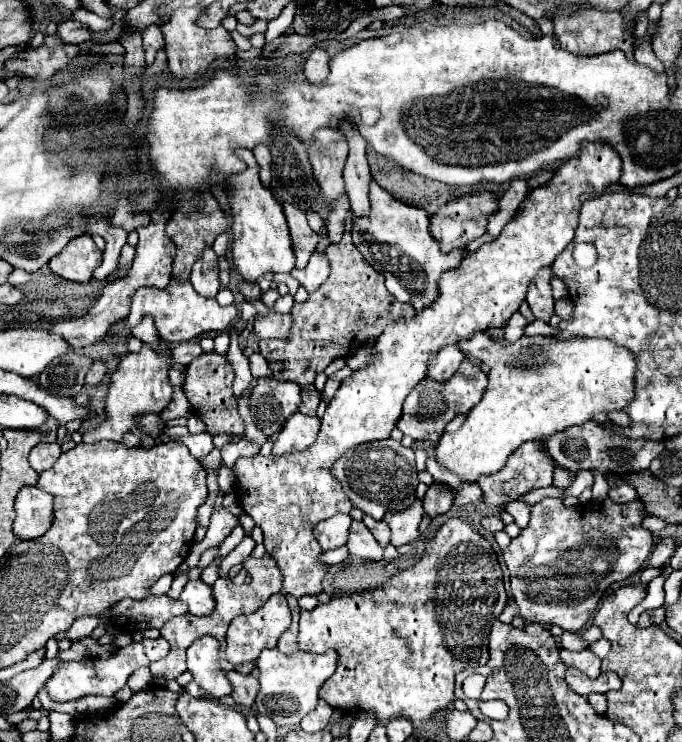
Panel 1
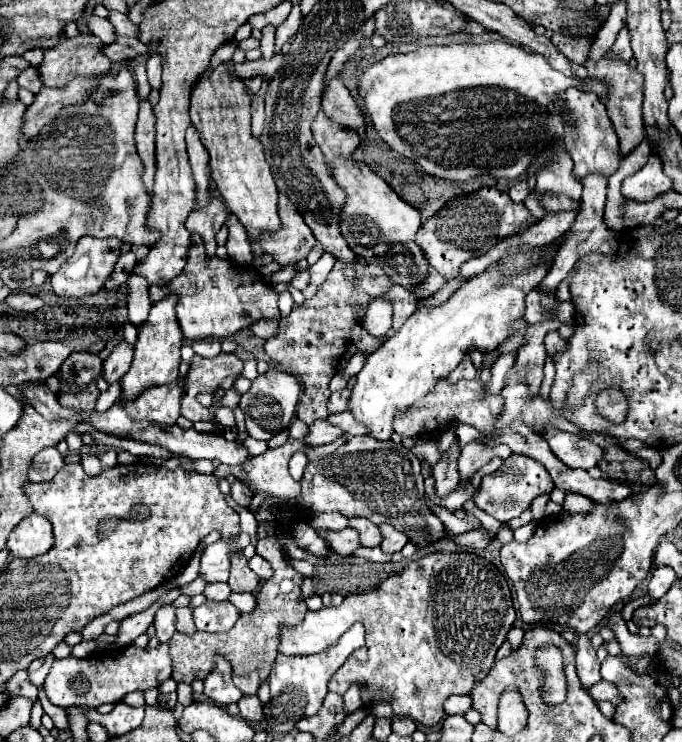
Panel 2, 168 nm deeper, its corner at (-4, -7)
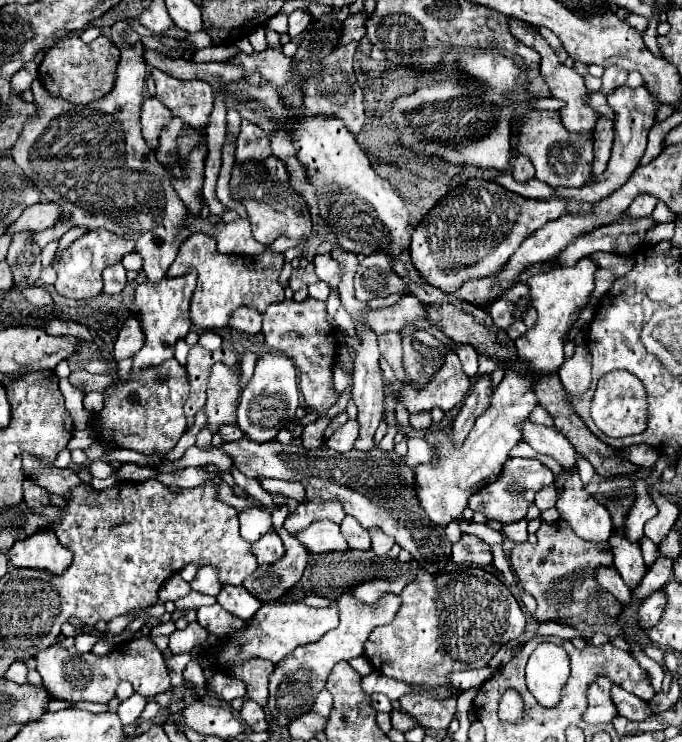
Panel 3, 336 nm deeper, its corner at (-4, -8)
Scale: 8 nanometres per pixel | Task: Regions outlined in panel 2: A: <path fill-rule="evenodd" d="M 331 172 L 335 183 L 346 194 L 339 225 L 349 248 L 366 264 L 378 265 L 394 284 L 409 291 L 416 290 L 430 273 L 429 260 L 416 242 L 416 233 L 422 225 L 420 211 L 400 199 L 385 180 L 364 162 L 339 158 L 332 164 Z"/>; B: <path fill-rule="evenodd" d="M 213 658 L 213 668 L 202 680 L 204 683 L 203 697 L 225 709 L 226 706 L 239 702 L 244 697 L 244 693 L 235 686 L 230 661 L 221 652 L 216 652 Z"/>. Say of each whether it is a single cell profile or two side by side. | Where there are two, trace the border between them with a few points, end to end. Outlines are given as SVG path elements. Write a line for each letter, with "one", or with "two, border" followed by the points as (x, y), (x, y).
A: one
B: one

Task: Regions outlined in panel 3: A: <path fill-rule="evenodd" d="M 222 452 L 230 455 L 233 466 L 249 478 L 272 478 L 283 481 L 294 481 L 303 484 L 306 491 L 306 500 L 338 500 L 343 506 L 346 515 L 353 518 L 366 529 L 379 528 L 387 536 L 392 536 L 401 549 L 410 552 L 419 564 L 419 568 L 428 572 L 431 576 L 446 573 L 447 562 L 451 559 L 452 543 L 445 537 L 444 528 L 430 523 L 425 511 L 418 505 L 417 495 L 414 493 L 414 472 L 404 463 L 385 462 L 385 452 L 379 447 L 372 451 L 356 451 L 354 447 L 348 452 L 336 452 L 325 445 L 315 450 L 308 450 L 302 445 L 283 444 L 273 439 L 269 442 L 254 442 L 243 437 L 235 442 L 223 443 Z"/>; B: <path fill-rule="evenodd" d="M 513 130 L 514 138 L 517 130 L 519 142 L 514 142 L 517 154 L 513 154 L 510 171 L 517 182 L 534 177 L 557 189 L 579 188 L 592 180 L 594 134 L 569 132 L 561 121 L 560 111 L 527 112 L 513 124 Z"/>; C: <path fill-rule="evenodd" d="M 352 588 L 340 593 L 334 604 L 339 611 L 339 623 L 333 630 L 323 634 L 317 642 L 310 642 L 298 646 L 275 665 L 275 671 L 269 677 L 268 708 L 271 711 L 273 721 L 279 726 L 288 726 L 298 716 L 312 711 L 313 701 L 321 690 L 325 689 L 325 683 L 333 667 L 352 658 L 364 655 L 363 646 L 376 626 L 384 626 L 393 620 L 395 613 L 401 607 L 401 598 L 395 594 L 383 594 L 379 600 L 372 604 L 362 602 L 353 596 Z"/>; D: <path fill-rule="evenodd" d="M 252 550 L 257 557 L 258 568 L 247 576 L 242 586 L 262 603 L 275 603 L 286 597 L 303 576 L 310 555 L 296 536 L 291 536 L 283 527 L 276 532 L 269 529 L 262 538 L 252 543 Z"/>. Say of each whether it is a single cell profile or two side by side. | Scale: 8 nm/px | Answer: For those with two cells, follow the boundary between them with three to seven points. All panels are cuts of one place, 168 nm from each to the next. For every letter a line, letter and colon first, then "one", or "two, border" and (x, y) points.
A: one
B: two, border (517, 153), (522, 153), (530, 161), (534, 167), (534, 176)
C: one
D: two, border (276, 532), (284, 549), (282, 555), (276, 560), (258, 565)

